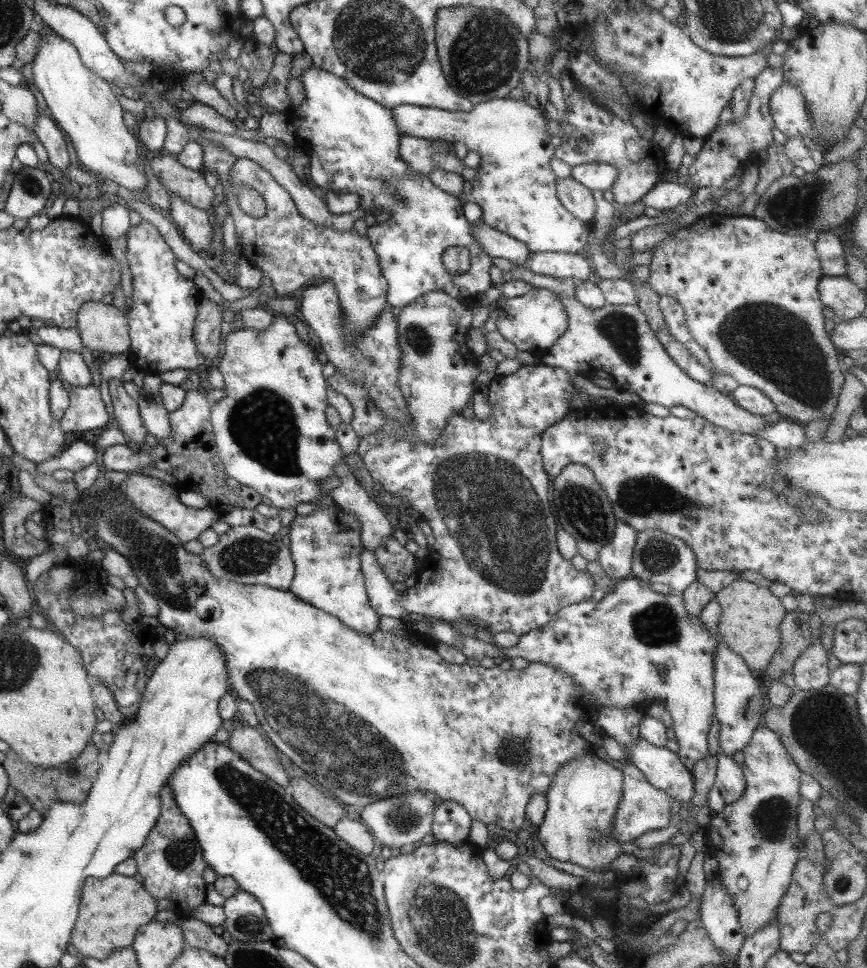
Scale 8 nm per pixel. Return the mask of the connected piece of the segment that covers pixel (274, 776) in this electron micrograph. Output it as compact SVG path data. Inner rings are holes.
M243 726L238 730L230 730L232 736L227 741L227 745L236 754L240 754L252 768L259 770L276 784L287 786L290 783L274 745L266 742L253 727Z

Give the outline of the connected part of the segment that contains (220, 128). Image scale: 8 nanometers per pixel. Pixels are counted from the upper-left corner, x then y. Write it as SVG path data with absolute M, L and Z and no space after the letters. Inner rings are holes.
M195 102L181 111L181 122L183 124L200 126L202 129L220 132L228 136L237 135L237 130L232 121L219 115L212 107Z

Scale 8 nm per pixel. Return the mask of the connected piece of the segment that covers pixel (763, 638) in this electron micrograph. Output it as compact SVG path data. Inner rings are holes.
M736 579L730 586L724 587L715 594L715 602L720 606L721 616L717 625L719 636L726 642L725 646L735 654L738 654L750 671L764 671L770 665L774 654L781 646L780 626L782 620L788 614L779 598L770 592L768 587L761 587L746 580Z

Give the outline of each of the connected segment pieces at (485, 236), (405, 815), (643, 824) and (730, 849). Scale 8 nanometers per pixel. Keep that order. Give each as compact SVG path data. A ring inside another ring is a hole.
M480 220L470 222L470 225L472 225L472 235L474 235L475 240L490 257L503 258L514 265L526 267L527 259L532 254L528 246Z
M410 791L410 794L386 797L385 799L369 802L362 810L362 823L368 827L374 838L378 838L381 848L402 848L406 844L419 844L432 834L432 824L435 810L439 801L426 791Z
M626 762L621 770L623 771L622 792L624 795L618 803L618 809L616 809L616 815L612 821L612 836L618 842L623 843L634 841L635 838L642 836L648 830L666 829L671 817L672 798L666 792L652 786L645 778L644 773L631 762Z
M758 728L748 746L744 746L744 762L742 770L746 777L746 790L740 800L732 802L724 807L722 812L713 812L713 818L704 829L700 831L700 842L706 853L718 861L717 875L713 880L722 881L730 897L734 901L740 930L745 937L750 937L766 925L772 923L778 916L778 907L782 902L782 897L788 891L792 882L795 867L800 860L800 832L798 832L798 804L800 804L800 780L802 771L796 766L794 759L784 747L784 743L772 731L766 728ZM740 878L748 880L746 888L738 886Z

